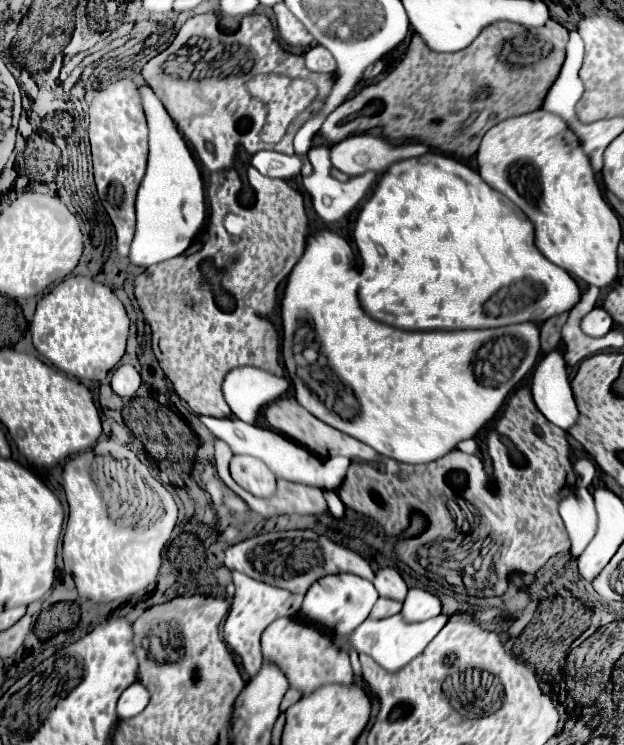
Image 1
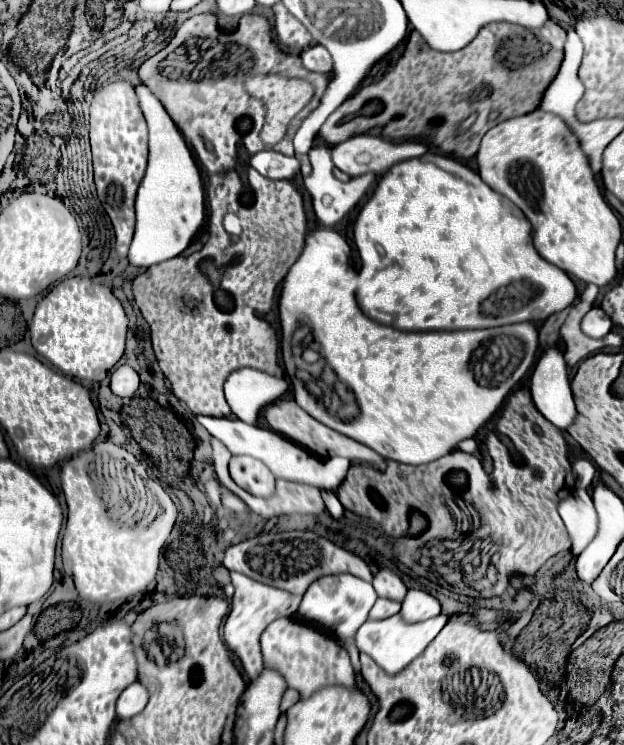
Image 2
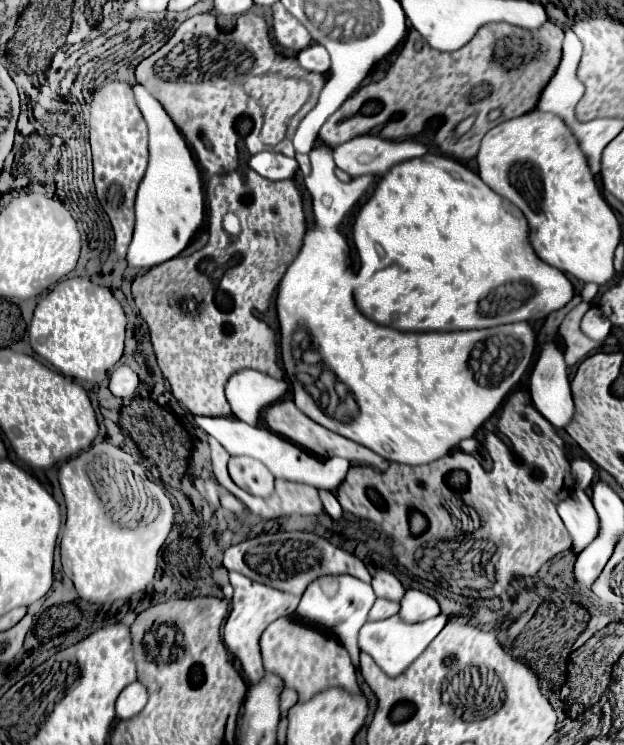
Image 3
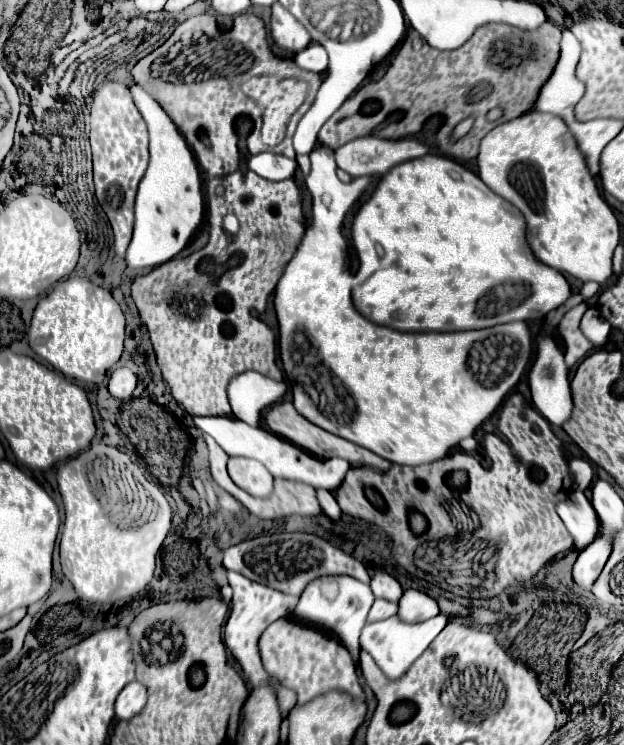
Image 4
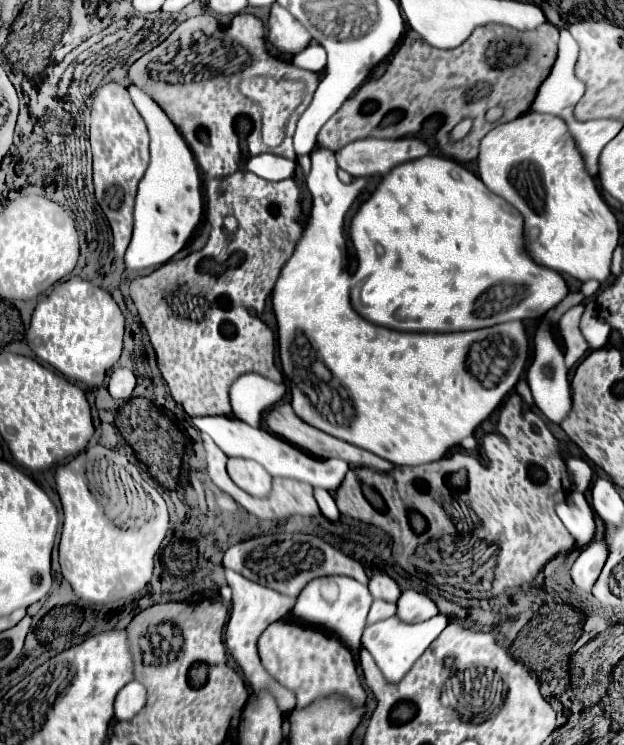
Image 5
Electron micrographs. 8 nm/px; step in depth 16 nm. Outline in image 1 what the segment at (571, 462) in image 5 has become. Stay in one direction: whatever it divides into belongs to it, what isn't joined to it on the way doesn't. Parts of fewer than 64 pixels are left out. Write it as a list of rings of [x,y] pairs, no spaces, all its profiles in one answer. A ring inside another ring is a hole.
[[[580,458],[580,460],[574,462],[574,472],[580,478],[580,486],[588,488],[592,484],[594,476],[596,476],[596,466],[588,458]]]

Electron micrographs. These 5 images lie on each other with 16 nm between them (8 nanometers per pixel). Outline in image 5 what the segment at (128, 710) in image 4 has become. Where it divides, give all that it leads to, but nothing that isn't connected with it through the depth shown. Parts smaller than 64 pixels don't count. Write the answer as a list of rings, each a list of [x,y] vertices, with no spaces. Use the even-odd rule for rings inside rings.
[[[132,680],[118,692],[114,702],[114,716],[118,720],[132,720],[142,710],[144,704],[146,704],[146,688],[140,682]]]

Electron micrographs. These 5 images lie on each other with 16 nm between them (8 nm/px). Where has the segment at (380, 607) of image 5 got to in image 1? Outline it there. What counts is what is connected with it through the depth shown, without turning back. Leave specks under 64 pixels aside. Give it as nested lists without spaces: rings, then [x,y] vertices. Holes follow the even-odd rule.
[[[378,598],[378,602],[374,604],[374,608],[372,608],[372,612],[370,612],[370,618],[372,618],[372,620],[380,620],[380,618],[394,616],[394,614],[400,612],[400,608],[402,608],[402,602]]]

